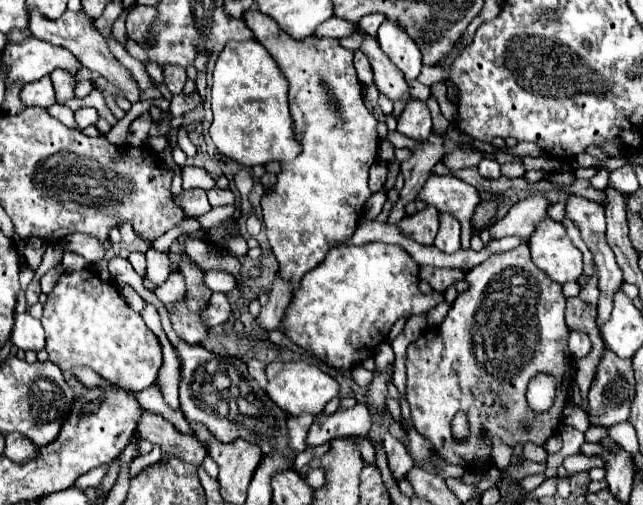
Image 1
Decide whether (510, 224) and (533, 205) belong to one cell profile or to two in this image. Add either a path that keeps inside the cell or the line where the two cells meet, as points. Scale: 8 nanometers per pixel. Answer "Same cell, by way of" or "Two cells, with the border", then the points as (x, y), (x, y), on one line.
Same cell, by way of (521, 215)

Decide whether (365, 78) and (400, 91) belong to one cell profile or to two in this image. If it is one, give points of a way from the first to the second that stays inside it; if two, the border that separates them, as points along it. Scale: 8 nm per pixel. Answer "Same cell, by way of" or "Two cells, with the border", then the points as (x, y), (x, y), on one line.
Two cells, with the border (360, 49), (365, 52), (365, 55), (368, 57), (368, 60), (372, 65), (373, 84)

